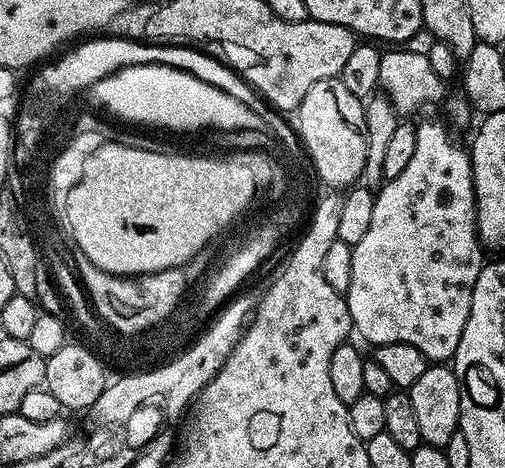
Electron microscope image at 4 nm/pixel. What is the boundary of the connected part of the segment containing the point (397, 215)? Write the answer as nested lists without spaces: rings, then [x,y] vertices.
[[[427,118],[416,125],[417,144],[414,145],[413,157],[409,165],[401,172],[401,176],[389,178],[384,181],[383,189],[375,194],[373,204],[373,221],[365,236],[357,240],[357,244],[351,247],[353,252],[353,276],[349,276],[349,288],[346,292],[347,307],[351,317],[351,325],[356,335],[360,334],[365,341],[371,342],[372,347],[381,344],[413,344],[426,356],[428,363],[443,364],[454,359],[457,352],[457,344],[461,344],[461,332],[465,332],[465,320],[469,320],[469,308],[473,304],[473,288],[477,284],[477,276],[485,265],[485,251],[479,242],[477,232],[477,212],[475,211],[475,189],[473,188],[473,168],[471,167],[471,155],[468,147],[451,139],[452,131],[446,121],[438,122],[435,118]]]

